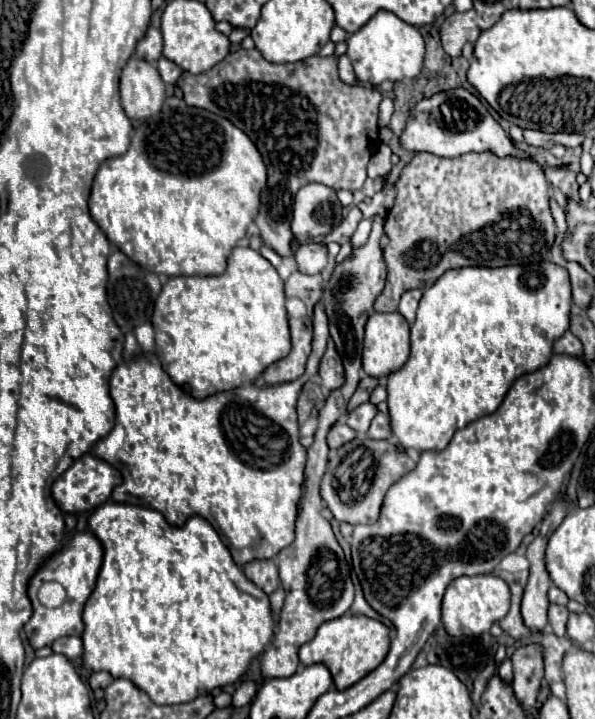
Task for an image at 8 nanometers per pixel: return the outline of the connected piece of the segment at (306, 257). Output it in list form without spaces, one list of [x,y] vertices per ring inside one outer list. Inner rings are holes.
[[[305,244],[295,250],[295,262],[303,274],[319,274],[327,266],[325,244]]]

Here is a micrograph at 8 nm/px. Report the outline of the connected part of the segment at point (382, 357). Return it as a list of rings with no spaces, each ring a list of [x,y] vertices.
[[[399,312],[371,314],[365,326],[363,370],[373,378],[385,378],[409,358],[409,324]]]

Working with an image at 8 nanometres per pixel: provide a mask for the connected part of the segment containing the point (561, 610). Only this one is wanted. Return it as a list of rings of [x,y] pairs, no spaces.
[[[551,604],[549,606],[549,626],[551,626],[553,634],[557,634],[561,638],[565,636],[567,616],[569,616],[569,610],[565,606],[557,606],[557,604]]]

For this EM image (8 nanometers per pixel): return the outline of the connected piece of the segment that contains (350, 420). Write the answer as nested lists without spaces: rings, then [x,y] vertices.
[[[371,402],[361,404],[359,408],[355,408],[355,410],[347,416],[347,424],[349,424],[353,430],[365,434],[365,432],[369,430],[369,424],[371,424],[371,420],[373,420],[375,414],[377,414],[377,406],[375,406],[375,404],[371,404]]]

